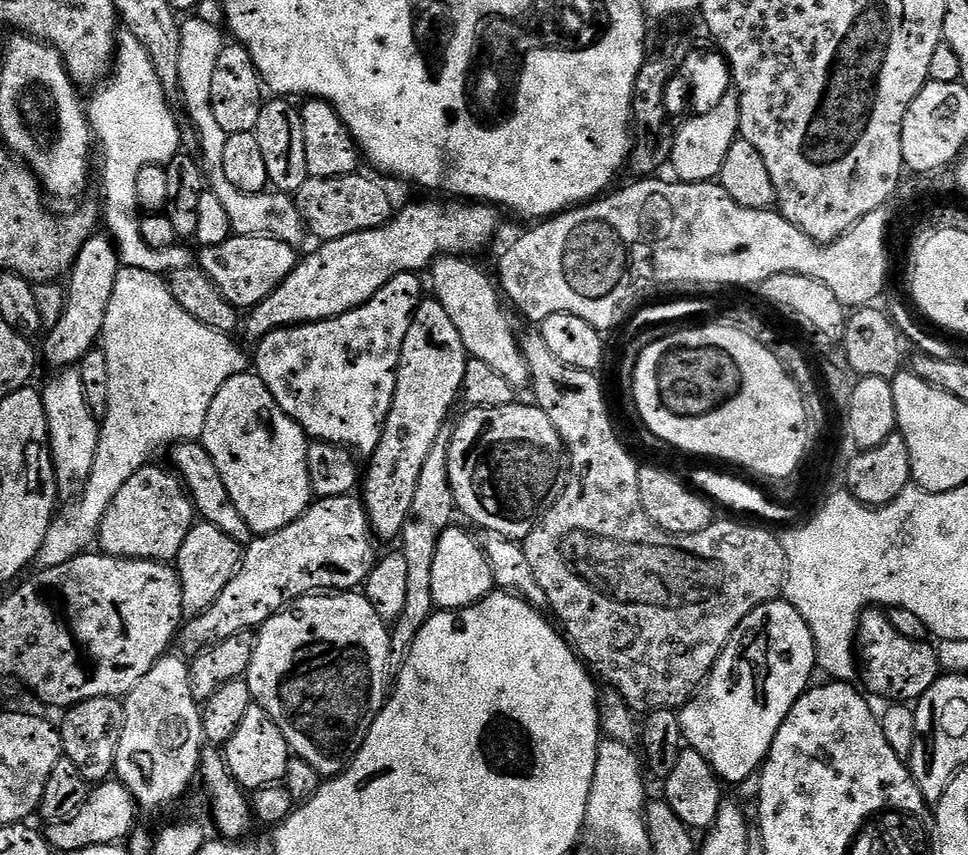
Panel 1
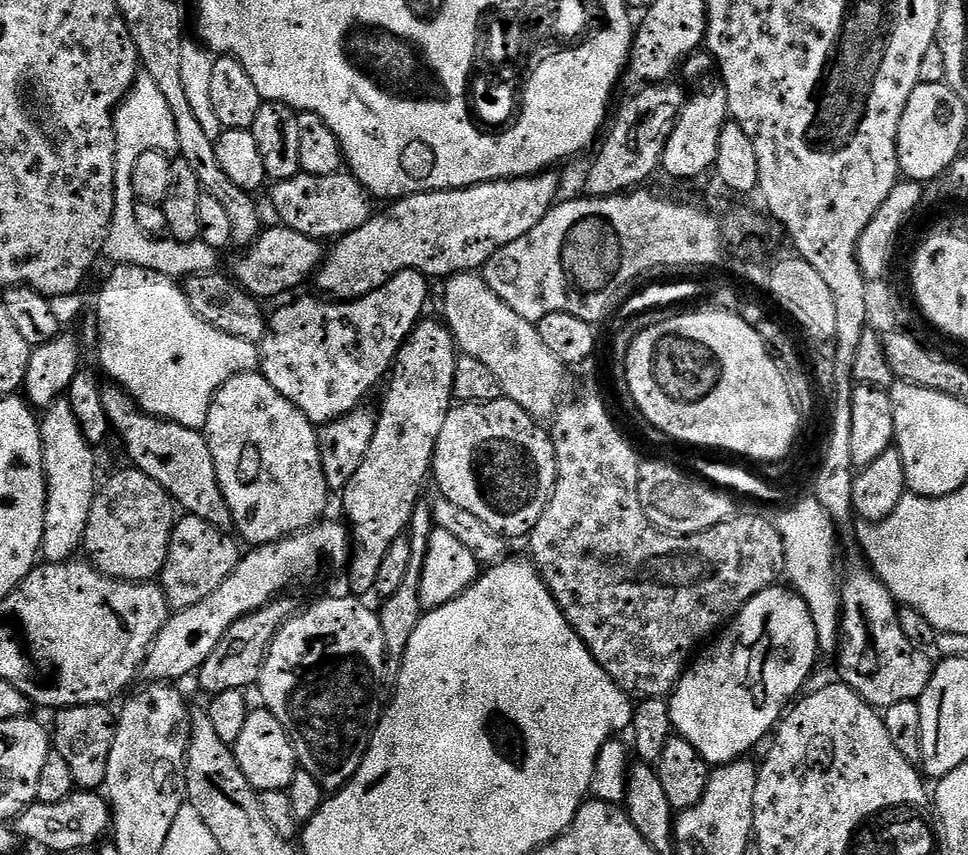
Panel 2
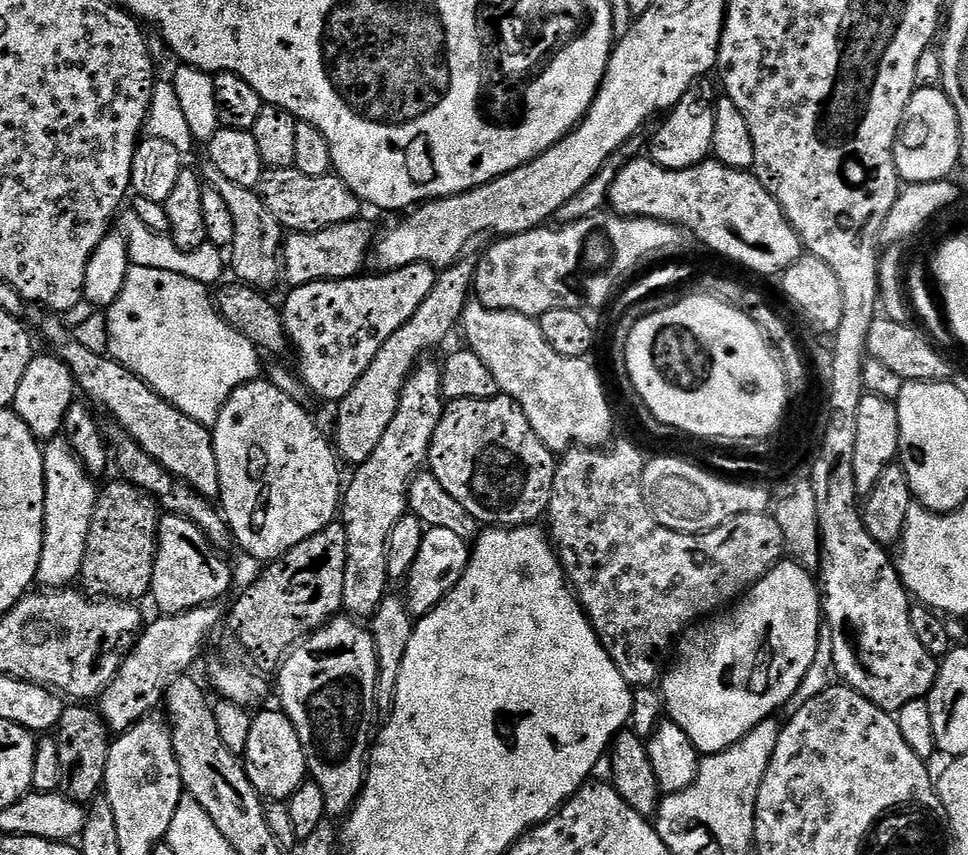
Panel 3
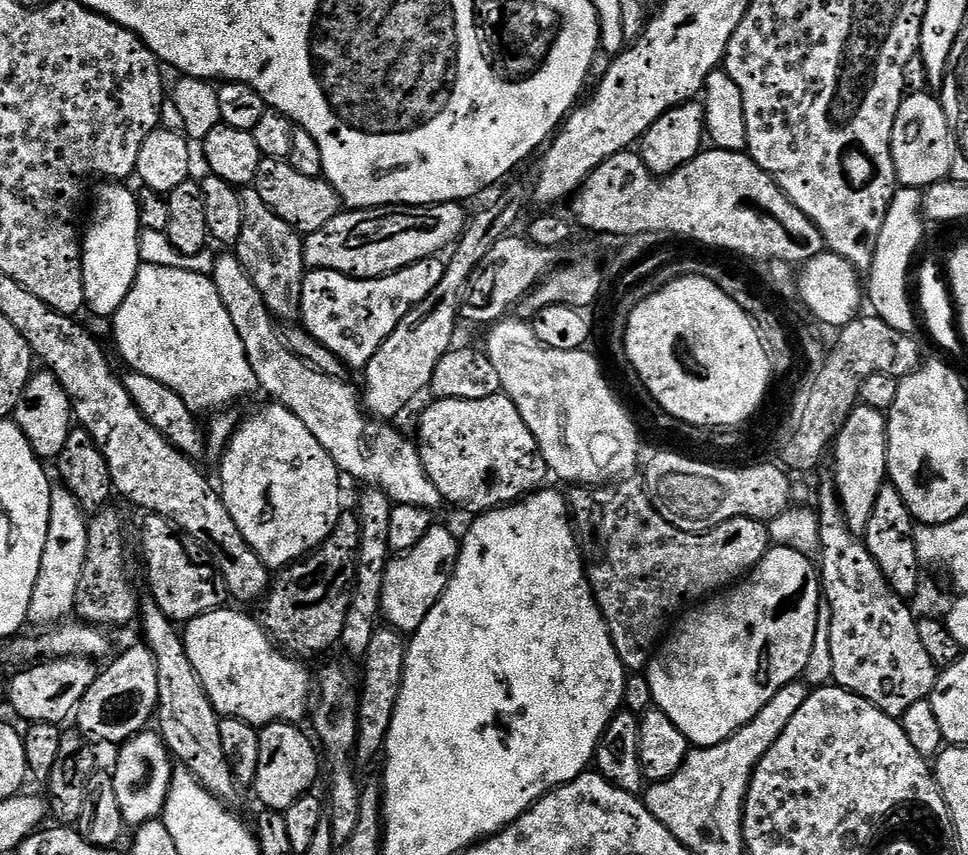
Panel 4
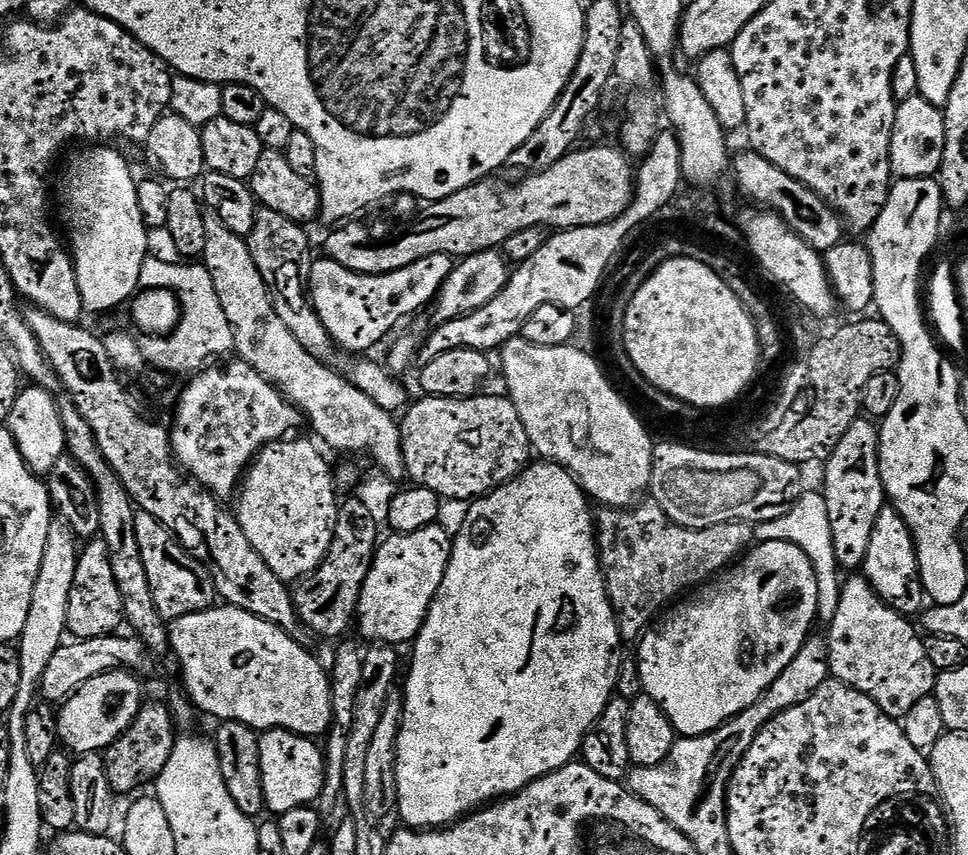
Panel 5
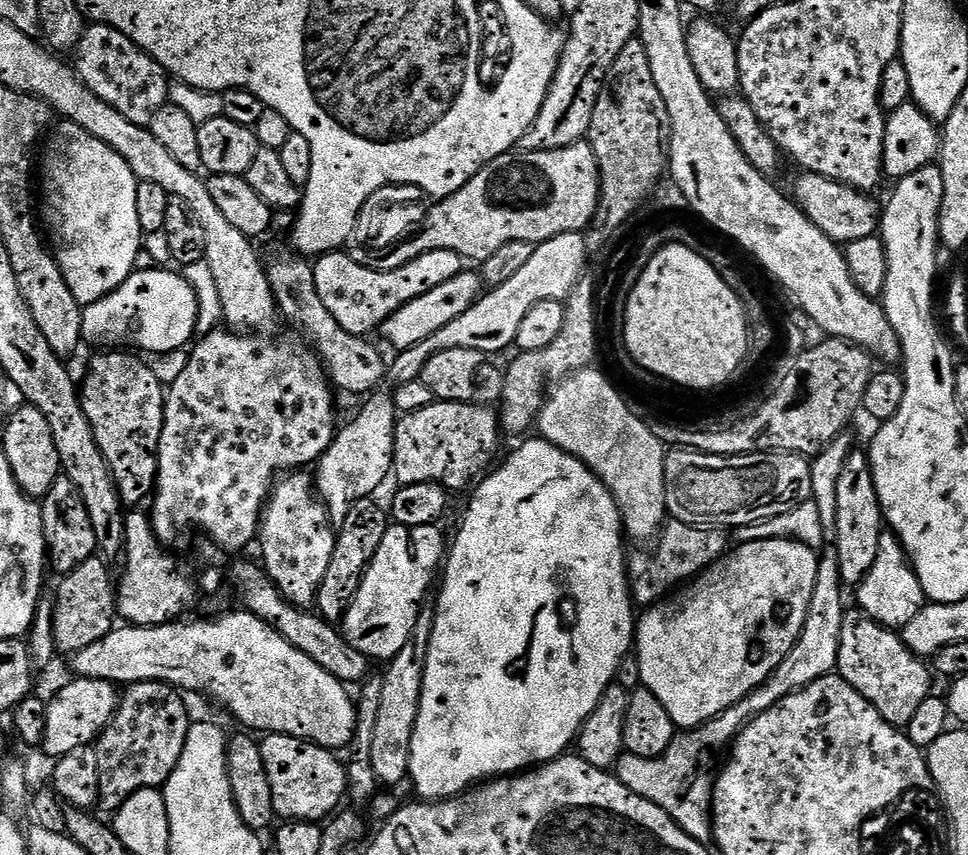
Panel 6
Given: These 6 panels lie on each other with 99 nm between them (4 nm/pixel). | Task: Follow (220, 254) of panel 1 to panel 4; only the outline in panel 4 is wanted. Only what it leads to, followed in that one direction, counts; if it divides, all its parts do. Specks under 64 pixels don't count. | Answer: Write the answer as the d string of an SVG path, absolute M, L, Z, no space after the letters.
M460 202L404 206L386 217L377 232L372 232L371 211L342 210L322 230L304 236L305 269L334 270L356 280L389 276L414 262L440 254L443 248L451 249L468 227L470 216L464 213L464 208Z

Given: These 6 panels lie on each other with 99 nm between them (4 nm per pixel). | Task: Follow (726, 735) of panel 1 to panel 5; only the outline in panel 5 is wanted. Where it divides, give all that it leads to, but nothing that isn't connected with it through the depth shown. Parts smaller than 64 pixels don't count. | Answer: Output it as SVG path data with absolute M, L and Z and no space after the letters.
M766 540L757 543L739 563L721 571L715 578L709 579L688 597L690 597L689 600L681 599L675 606L669 607L640 637L638 663L642 674L644 695L654 698L654 702L658 702L658 706L662 706L666 718L670 718L670 722L680 736L701 736L707 732L713 732L716 728L721 728L727 720L733 720L738 714L742 714L742 710L746 710L746 706L754 706L754 702L758 702L760 695L772 685L774 678L778 678L778 674L782 674L782 670L786 670L786 666L790 666L790 662L794 662L794 654L798 654L798 650L802 650L802 646L808 641L809 636L813 635L812 623L816 620L816 611L822 604L822 598L818 594L818 582L814 574L814 566L810 566L810 558L798 546L781 540Z

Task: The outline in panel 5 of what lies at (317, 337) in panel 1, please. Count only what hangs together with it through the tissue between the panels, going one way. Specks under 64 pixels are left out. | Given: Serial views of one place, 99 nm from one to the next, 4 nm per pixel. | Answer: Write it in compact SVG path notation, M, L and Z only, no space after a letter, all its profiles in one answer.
M430 254L430 258L418 258L418 262L390 274L363 276L354 270L346 270L346 266L336 260L316 258L312 261L306 283L312 307L320 315L320 321L333 341L352 352L348 354L368 354L375 344L384 339L387 341L393 335L392 327L399 320L414 315L419 308L427 304L429 307L435 301L453 267L453 257Z

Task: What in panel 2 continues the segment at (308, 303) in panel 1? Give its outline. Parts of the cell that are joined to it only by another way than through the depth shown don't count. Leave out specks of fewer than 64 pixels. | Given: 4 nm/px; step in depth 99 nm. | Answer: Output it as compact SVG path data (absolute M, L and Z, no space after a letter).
M545 170L535 176L517 176L514 180L491 180L485 184L475 184L469 188L449 188L446 192L414 192L387 205L385 212L377 211L358 230L339 237L335 241L336 249L327 253L320 265L314 284L321 288L325 297L336 302L357 300L360 296L378 290L402 270L422 272L429 278L441 276L447 278L457 272L476 272L483 269L484 263L499 248L530 234L542 218L557 203L560 192L560 180L557 173Z

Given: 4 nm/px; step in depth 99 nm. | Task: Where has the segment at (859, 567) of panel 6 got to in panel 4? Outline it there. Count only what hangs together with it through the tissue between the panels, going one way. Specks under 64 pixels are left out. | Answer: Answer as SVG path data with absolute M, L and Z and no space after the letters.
M857 406L852 409L848 421L840 427L840 433L834 441L836 452L836 492L840 495L840 505L844 511L850 530L862 534L870 522L870 514L874 514L874 502L878 502L878 494L883 490L888 475L888 417L876 408Z

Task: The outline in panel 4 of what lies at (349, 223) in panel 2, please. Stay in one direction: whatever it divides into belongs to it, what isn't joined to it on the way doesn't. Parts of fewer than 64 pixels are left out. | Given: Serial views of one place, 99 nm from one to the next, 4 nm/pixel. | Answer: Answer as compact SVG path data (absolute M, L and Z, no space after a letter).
M263 157L254 186L258 190L258 198L262 198L262 202L266 202L266 206L270 206L270 210L274 210L282 222L301 234L322 230L330 218L342 211L340 195L329 180L318 176L306 178L306 174L298 174L298 170L294 170L294 166L290 166L287 160Z

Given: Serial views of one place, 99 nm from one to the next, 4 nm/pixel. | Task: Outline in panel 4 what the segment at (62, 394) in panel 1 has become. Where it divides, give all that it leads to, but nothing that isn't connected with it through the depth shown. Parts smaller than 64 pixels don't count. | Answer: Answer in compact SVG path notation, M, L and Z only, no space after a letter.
M63 486L53 487L50 494L50 526L47 527L46 550L42 552L38 582L34 584L34 593L31 595L29 623L36 622L40 624L38 626L56 624L75 611L78 584L81 582L82 567L85 566L88 522L89 517L78 506L74 494L70 494L70 490Z

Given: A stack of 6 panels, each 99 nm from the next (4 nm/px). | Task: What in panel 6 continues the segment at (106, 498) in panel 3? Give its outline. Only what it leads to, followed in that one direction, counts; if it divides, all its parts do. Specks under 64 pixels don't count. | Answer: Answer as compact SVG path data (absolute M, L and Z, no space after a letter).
M99 555L90 557L82 566L67 573L54 595L55 610L53 612L53 634L57 649L64 654L75 654L78 650L86 650L86 646L98 642L98 638L106 638L118 620L116 606L117 589L114 587L114 576L108 573L107 559Z

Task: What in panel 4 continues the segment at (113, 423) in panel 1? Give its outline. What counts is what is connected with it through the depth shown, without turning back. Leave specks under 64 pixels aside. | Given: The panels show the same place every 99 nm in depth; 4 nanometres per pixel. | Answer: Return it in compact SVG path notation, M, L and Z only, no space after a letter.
M141 263L134 278L132 289L125 301L111 316L112 335L127 367L133 372L141 372L150 378L158 378L170 390L174 390L186 402L190 411L203 414L227 409L235 400L243 398L247 392L256 392L258 385L254 370L250 370L250 358L246 358L246 346L226 314L226 306L218 294L211 276L194 274L190 270L178 270L170 266L150 266Z

